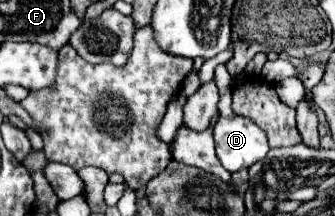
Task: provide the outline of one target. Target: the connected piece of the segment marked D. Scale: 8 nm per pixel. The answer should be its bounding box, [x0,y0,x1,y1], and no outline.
[214,64,270,172]

